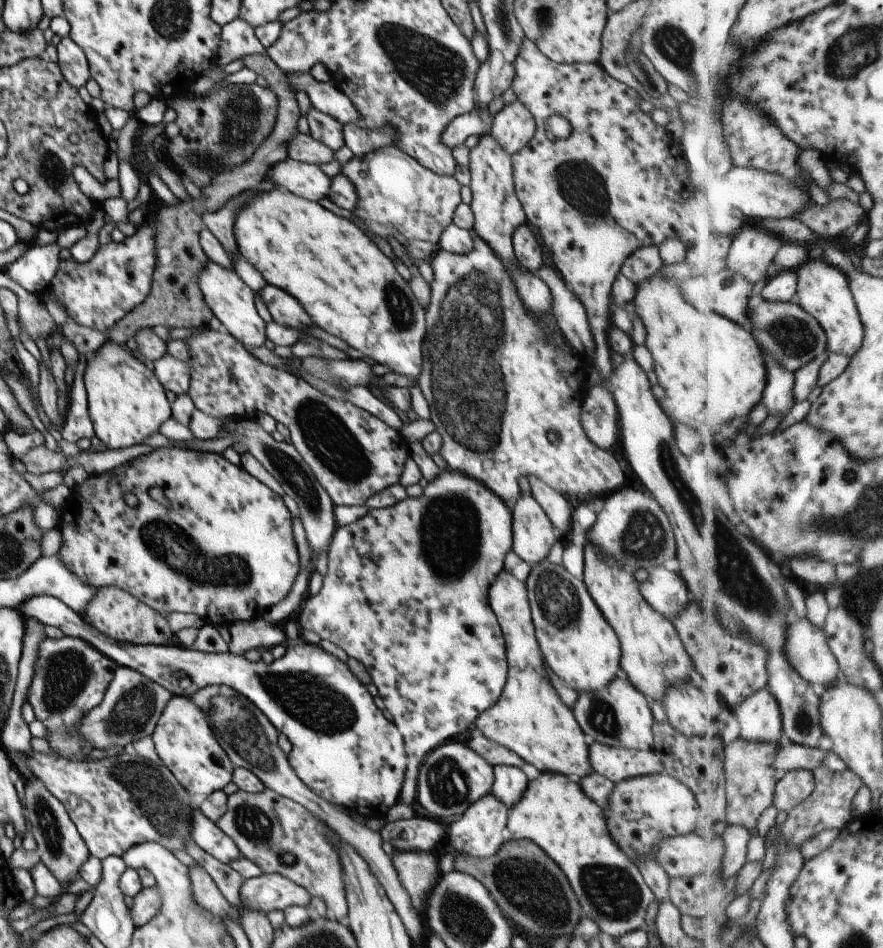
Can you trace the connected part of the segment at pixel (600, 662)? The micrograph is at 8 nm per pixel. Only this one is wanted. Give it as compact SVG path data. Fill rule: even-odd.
M548 559L530 567L525 585L531 606L531 619L535 626L535 637L538 638L546 664L550 666L554 674L566 680L568 685L578 693L580 691L596 692L607 687L614 677L622 673L621 646L616 631L609 625L606 617L590 596L584 581L564 569L564 565L554 564Z

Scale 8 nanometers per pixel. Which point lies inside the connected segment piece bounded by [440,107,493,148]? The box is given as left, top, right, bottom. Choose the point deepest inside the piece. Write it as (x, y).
(479, 120)

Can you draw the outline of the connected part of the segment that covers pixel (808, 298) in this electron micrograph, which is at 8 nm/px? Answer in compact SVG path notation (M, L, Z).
M825 258L811 259L799 268L798 274L798 302L825 326L829 336L829 350L854 356L864 346L867 327L856 304L850 276Z

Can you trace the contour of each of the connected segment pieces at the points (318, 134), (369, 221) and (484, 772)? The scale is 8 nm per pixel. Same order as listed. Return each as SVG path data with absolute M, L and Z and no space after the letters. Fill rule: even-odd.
M314 108L307 112L306 117L310 128L309 134L312 135L312 138L328 145L334 154L345 145L343 124L338 119Z
M394 144L380 147L364 156L354 155L341 167L340 174L355 186L358 193L358 202L353 210L355 218L363 222L363 226L358 227L379 235L387 242L392 242L392 238L396 238L401 244L404 244L404 240L410 242L416 239L438 244L441 232L453 222L454 211L462 203L460 197L462 185L458 183L454 175L433 173Z
M450 740L431 750L422 761L419 770L417 800L432 817L448 819L460 816L479 798L493 789L493 766L475 753L466 743Z

